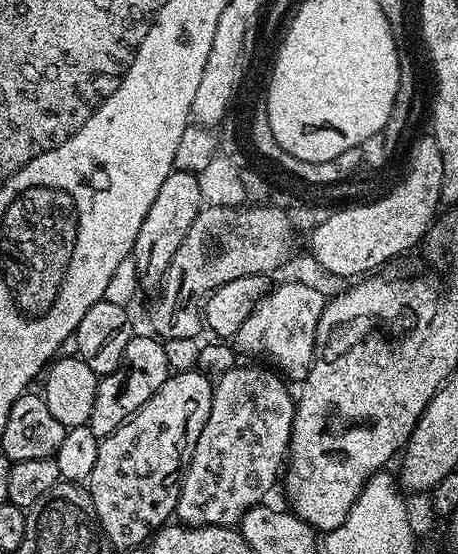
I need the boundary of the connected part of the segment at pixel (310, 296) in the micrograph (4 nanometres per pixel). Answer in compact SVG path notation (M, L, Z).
M287 281L280 289L268 288L249 319L236 331L234 348L247 356L244 358L270 363L288 382L302 383L307 380L315 359L315 332L324 304L325 297L313 286L302 285L299 281Z

